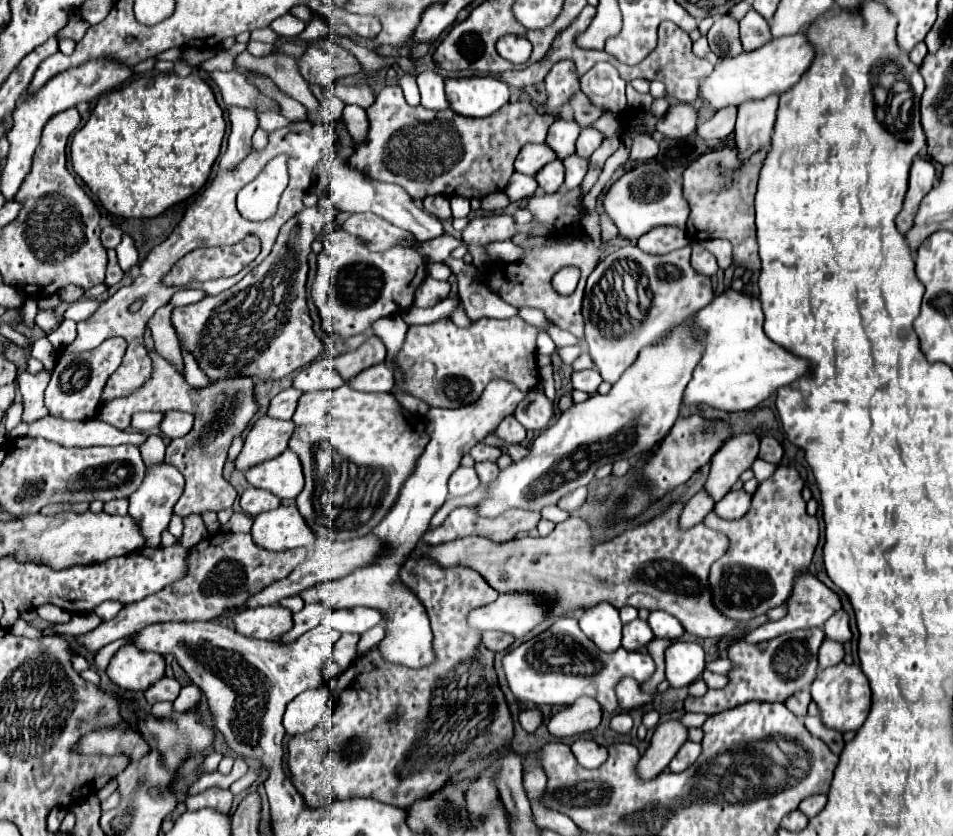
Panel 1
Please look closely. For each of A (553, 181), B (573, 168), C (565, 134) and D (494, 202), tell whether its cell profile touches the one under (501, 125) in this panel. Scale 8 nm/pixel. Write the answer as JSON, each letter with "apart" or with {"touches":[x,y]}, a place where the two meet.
{"A":"apart","B":"apart","C":{"touches":[549,127]},"D":{"touches":[492,192]}}

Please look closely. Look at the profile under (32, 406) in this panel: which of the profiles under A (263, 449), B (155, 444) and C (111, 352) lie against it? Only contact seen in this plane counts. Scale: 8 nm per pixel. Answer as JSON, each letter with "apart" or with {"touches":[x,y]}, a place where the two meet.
{"A":"apart","B":"apart","C":{"touches":[44,394]}}

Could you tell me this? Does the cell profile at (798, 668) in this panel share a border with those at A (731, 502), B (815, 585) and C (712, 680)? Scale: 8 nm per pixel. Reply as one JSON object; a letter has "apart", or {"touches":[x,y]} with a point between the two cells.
{"A":"apart","B":{"touches":[781,634]},"C":{"touches":[722,686]}}

